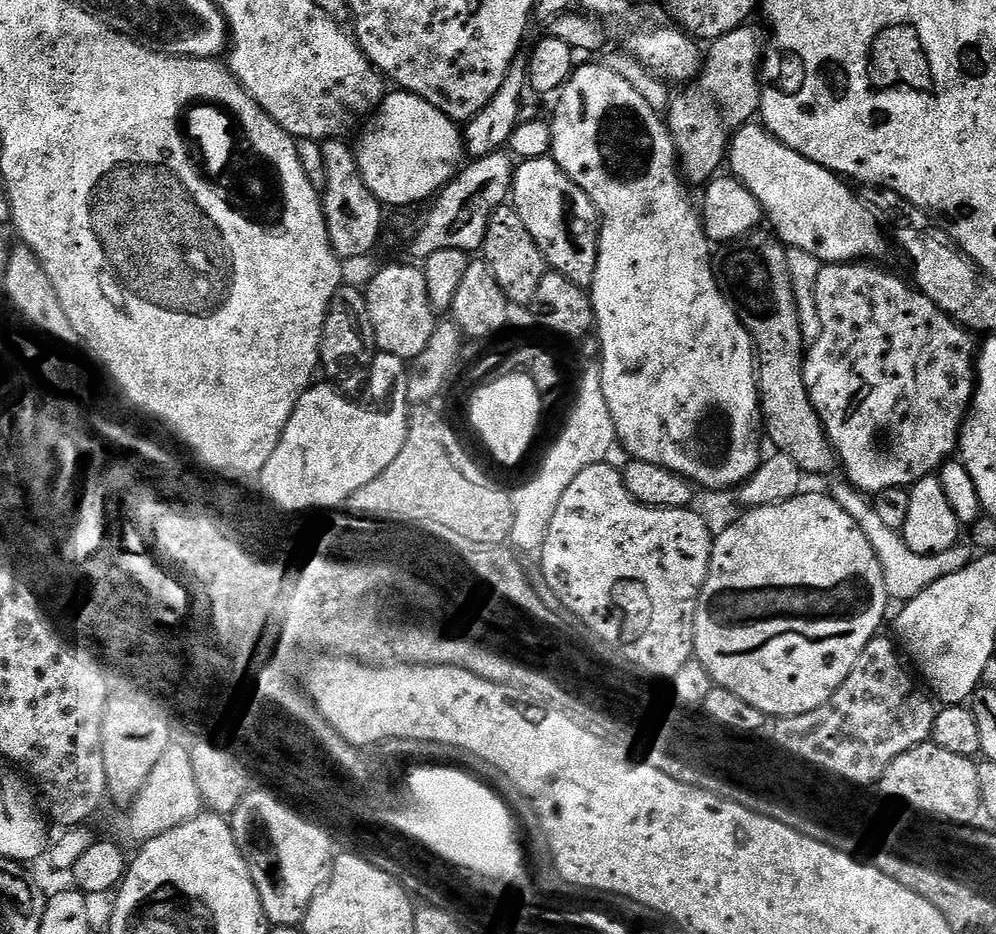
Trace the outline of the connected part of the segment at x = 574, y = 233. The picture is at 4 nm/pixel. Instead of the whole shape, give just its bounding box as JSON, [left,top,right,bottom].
[510,155,600,290]

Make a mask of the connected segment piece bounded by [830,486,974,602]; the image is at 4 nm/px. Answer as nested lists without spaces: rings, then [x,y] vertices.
[[[851,486],[843,487],[831,489],[830,494],[836,499],[838,506],[842,506],[842,510],[846,510],[846,514],[854,518],[854,522],[858,522],[862,534],[866,534],[866,542],[874,546],[874,554],[878,554],[878,562],[882,566],[882,578],[886,582],[886,590],[893,601],[907,602],[914,599],[918,594],[922,594],[922,590],[938,582],[938,578],[946,578],[946,574],[958,574],[958,570],[962,570],[973,560],[973,549],[967,543],[964,545],[964,542],[958,542],[950,550],[942,550],[942,554],[929,556],[914,554],[914,550],[906,546],[903,535],[890,530],[890,526],[885,526],[878,518],[878,514],[874,514],[872,500],[865,493]]]

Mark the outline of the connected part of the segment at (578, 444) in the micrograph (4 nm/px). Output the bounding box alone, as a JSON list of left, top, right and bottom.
[511,360,617,554]

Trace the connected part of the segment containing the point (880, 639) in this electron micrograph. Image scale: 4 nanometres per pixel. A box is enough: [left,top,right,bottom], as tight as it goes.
[775,634,938,785]

